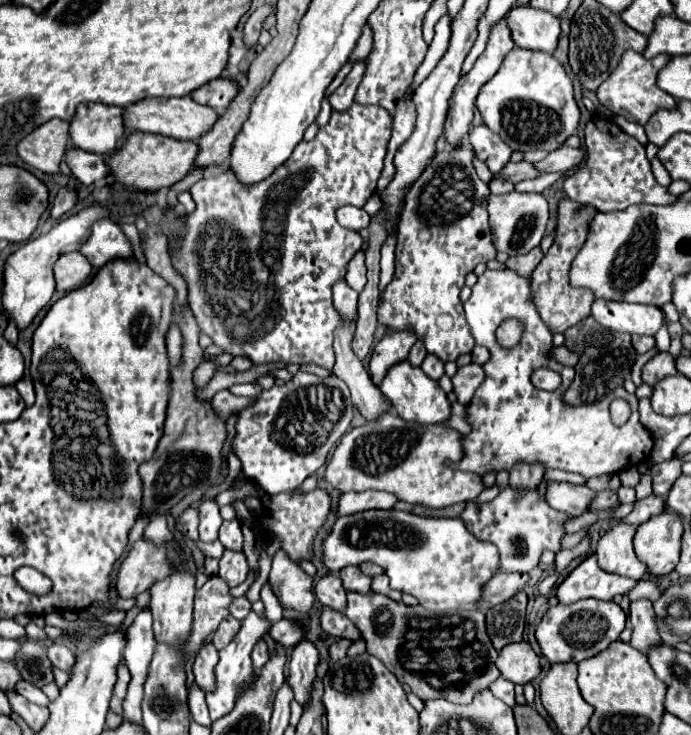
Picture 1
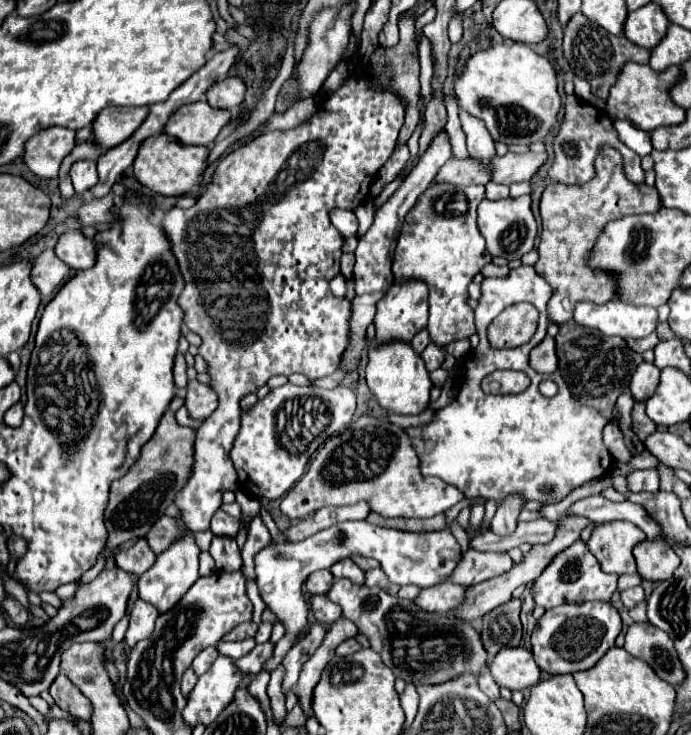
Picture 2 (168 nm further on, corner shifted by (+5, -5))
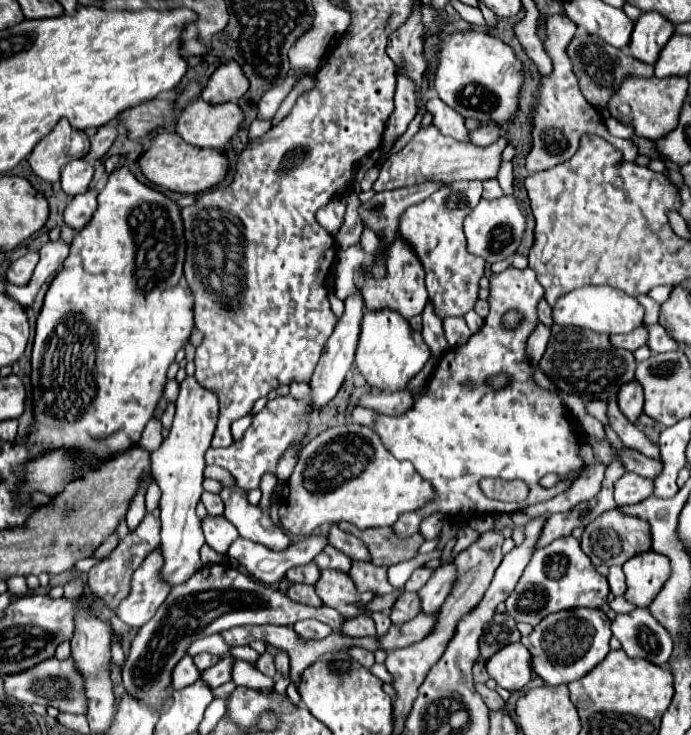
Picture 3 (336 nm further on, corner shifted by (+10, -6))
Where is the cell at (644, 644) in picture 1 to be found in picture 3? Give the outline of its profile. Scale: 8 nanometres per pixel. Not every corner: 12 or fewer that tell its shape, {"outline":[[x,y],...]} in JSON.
{"outline":[[610,567],[608,583],[614,595],[624,595],[622,567]]}

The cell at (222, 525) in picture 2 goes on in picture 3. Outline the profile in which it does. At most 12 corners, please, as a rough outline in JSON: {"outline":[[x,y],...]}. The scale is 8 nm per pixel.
{"outline":[[204,491],[202,503],[210,515],[222,515],[220,495]]}

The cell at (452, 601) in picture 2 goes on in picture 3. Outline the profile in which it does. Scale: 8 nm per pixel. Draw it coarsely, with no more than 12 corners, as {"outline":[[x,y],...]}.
{"outline":[[404,591],[396,599],[392,625],[414,619],[420,613],[418,595]]}

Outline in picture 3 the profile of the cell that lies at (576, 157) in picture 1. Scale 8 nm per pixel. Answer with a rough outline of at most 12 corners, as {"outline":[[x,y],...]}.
{"outline":[[420,129],[390,155],[372,191],[426,181],[494,179],[504,139],[488,147]]}

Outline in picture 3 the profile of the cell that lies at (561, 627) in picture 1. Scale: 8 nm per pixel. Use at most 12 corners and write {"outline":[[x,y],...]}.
{"outline":[[578,607],[544,617],[522,643],[546,685],[608,655],[610,619]]}

